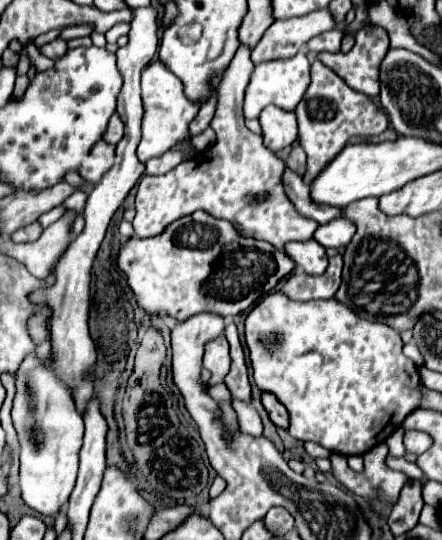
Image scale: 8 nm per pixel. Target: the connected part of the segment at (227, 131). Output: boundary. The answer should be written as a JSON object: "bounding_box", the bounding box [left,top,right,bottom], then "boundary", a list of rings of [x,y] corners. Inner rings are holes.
{"bounding_box":[132,45,318,251],"boundary":[[[240,45],[216,89],[218,107],[210,123],[216,133],[216,143],[212,147],[182,161],[166,175],[144,175],[140,179],[136,193],[136,219],[132,221],[138,237],[158,235],[172,221],[202,209],[216,219],[230,221],[240,235],[268,241],[278,251],[282,251],[288,241],[312,239],[318,225],[302,217],[284,191],[282,175],[286,163],[262,143],[262,135],[254,135],[244,125],[242,99],[252,69],[254,63],[250,59],[250,49]]]}

